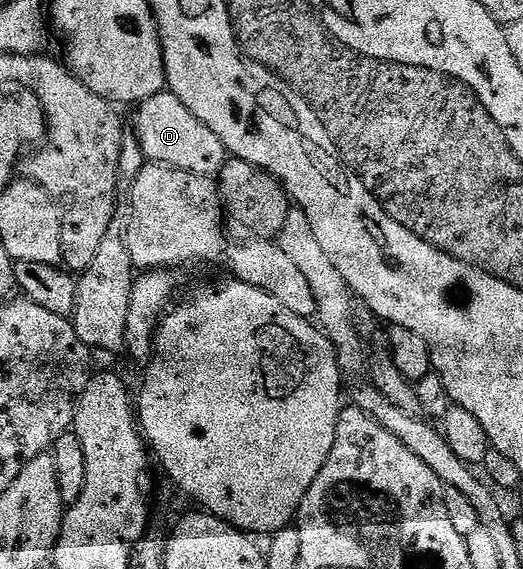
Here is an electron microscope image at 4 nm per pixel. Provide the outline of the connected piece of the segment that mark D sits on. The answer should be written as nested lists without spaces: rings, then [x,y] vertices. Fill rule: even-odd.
[[[164,90],[153,94],[153,98],[138,105],[133,133],[140,140],[141,150],[152,164],[165,164],[198,176],[218,177],[229,159],[227,147],[181,102],[171,91]]]

